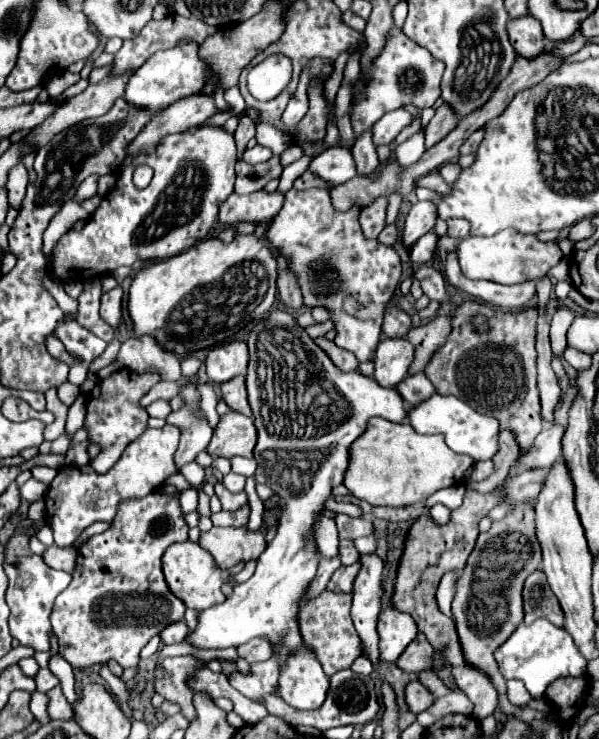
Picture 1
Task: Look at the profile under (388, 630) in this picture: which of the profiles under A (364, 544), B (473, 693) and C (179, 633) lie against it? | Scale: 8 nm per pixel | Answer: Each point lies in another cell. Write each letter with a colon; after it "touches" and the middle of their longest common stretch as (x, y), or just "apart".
A: apart
B: touches (410, 616)
C: apart

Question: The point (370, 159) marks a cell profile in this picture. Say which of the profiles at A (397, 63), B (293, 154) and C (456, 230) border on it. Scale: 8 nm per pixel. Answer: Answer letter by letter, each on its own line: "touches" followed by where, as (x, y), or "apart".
A: touches (362, 134)
B: apart
C: apart

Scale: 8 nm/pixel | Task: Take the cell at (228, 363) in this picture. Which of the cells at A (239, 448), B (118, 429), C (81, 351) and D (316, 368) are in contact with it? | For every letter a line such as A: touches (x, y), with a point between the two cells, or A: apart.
A: apart
B: apart
C: apart
D: touches (248, 357)

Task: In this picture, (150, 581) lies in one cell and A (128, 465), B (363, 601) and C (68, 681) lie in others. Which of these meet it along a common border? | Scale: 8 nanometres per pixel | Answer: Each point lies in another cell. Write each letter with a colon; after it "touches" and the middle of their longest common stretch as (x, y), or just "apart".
A: touches (131, 499)
B: apart
C: touches (66, 659)

